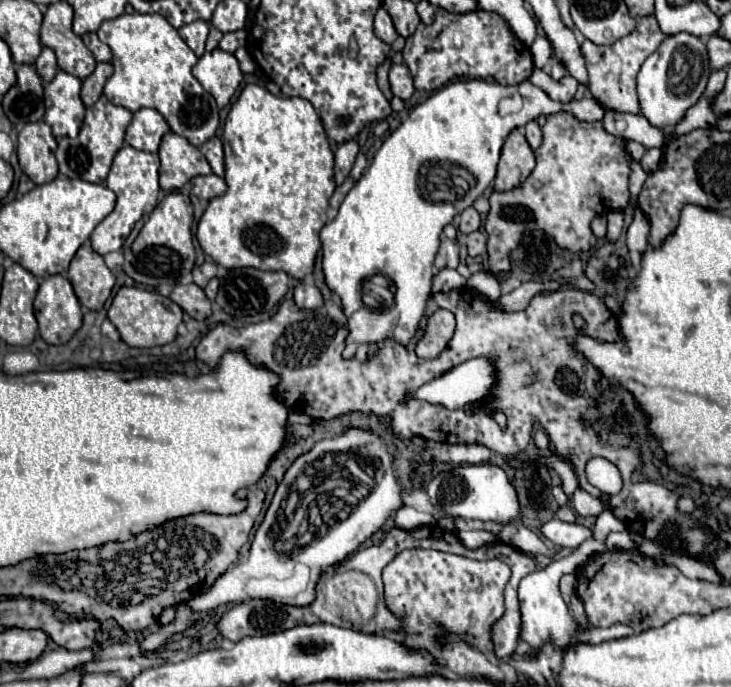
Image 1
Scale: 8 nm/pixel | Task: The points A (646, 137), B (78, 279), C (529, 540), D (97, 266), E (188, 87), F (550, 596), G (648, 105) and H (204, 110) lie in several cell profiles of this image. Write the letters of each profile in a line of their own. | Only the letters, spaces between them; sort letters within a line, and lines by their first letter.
A
B D
C
E H
F
G

